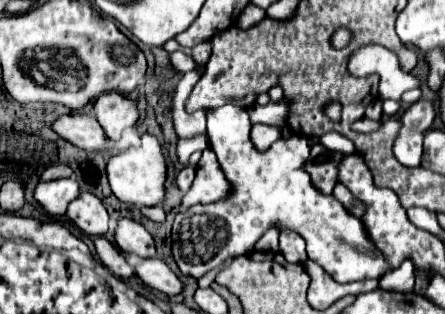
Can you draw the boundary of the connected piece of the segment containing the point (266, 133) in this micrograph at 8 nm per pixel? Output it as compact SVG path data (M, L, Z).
M252 124L250 140L260 150L268 150L280 136L282 136L282 130L280 128L268 128L266 124Z

